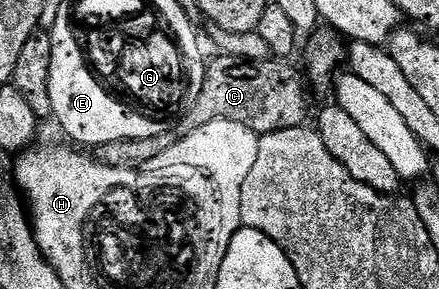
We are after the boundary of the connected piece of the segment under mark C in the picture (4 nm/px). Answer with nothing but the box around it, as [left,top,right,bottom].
[101,56,308,169]

